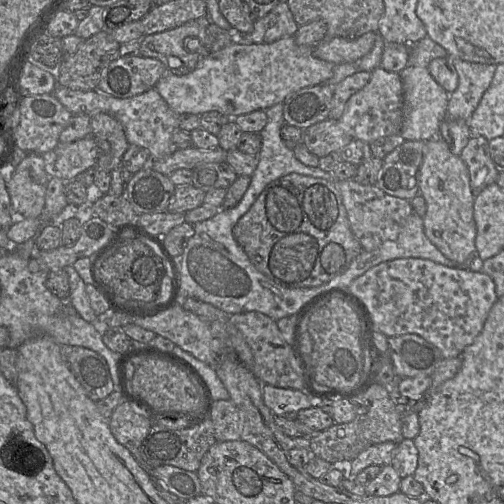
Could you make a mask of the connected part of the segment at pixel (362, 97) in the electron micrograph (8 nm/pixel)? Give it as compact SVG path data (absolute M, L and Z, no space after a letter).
M381 66L374 68L369 82L347 101L340 122L354 139L368 144L381 137L399 135L403 124L403 83L400 74L388 72Z

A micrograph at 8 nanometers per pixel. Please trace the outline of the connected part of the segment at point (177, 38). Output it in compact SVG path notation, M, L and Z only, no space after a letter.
M197 20L188 21L176 28L145 35L140 40L140 55L160 60L167 72L178 76L191 73L202 57L183 46L186 37L198 37L200 26Z

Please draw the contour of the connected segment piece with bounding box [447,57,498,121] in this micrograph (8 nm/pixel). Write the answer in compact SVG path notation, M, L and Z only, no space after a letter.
M452 57L451 60L457 70L459 83L457 89L449 94L447 119L468 121L490 86L498 64L469 62L458 57Z

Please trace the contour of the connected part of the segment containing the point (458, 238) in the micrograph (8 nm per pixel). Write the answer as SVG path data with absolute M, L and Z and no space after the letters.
M440 137L426 141L423 161L418 172L419 194L426 202L423 217L427 238L449 260L463 265L476 256L474 199L470 187L469 170L460 156L454 155Z

